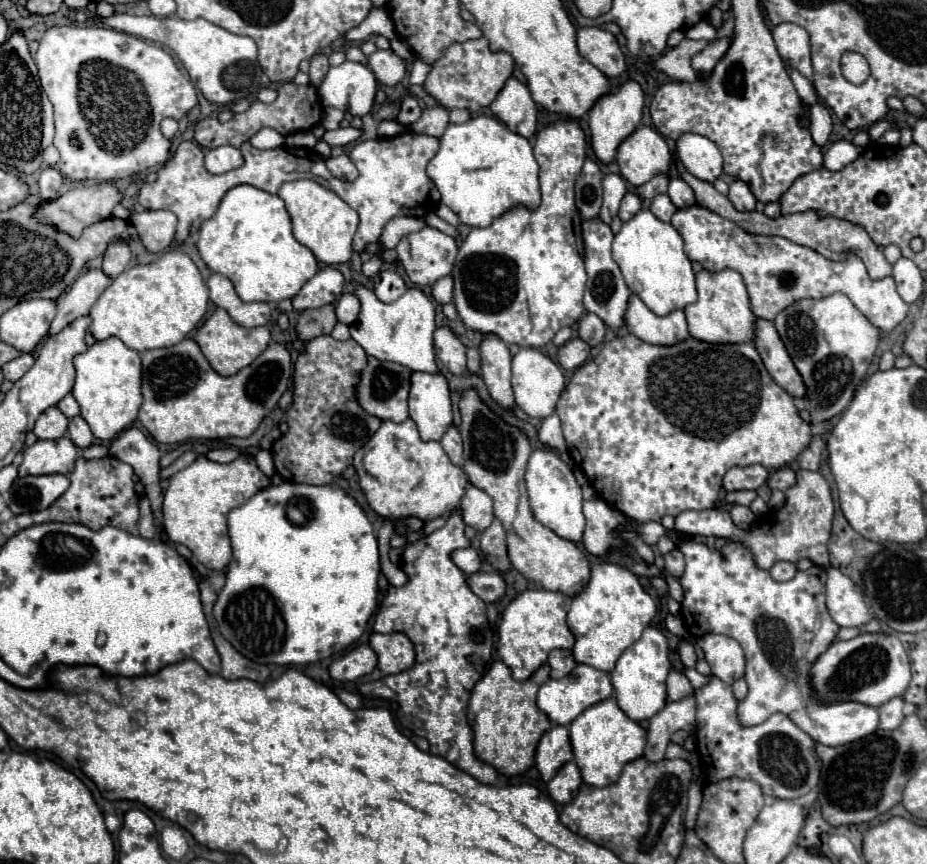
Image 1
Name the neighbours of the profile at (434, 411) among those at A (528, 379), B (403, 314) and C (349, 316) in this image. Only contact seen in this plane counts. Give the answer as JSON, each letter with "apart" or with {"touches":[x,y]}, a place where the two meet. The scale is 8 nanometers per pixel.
{"A":"apart","B":{"touches":[425,371]},"C":"apart"}

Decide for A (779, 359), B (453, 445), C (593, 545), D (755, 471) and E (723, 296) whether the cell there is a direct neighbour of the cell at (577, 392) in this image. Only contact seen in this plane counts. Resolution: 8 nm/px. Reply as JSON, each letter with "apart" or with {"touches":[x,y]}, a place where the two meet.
{"A":{"touches":[768,371]},"B":"apart","C":{"touches":[611,505]},"D":{"touches":[742,465]},"E":{"touches":[720,342]}}

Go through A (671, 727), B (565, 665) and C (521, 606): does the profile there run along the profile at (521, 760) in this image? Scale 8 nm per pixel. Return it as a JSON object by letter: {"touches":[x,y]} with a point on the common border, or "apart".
{"A":"apart","B":{"touches":[550,668]},"C":{"touches":[511,673]}}

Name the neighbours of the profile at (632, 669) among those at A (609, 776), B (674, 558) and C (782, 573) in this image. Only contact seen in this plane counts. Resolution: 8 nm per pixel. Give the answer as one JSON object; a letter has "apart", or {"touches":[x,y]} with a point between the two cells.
{"A":{"touches":[623,710]},"B":"apart","C":"apart"}

